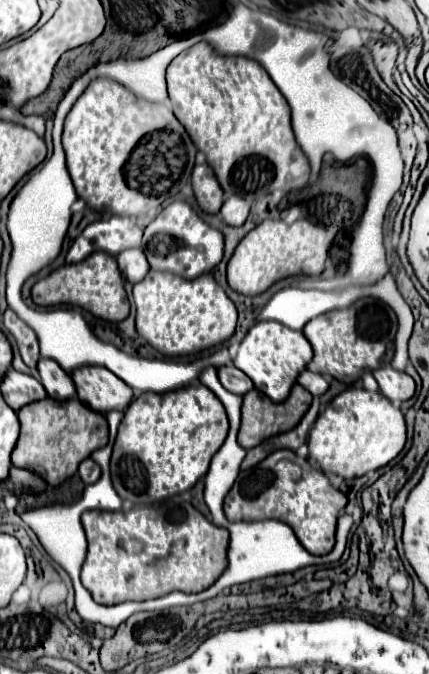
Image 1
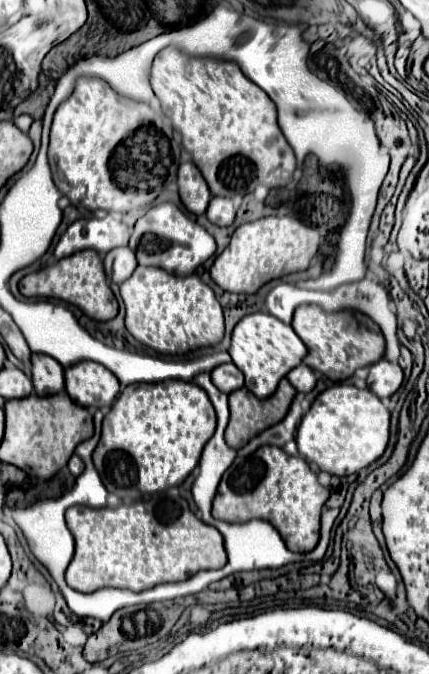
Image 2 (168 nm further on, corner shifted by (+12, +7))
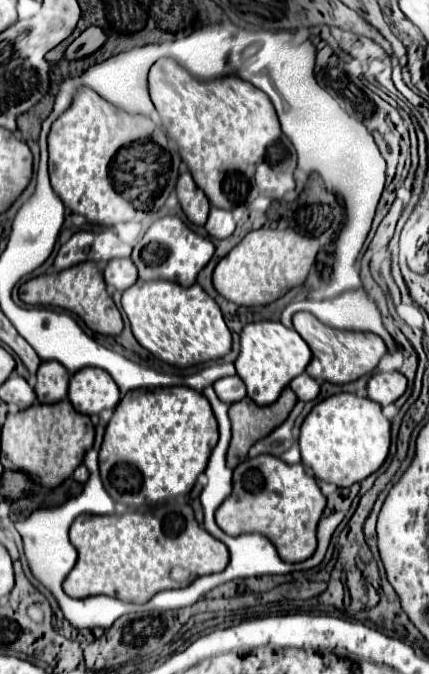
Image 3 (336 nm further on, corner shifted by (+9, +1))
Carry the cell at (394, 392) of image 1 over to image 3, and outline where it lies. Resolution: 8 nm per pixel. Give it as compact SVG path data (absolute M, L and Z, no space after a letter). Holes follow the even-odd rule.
M379 371L367 383L369 399L379 405L395 403L405 393L405 389L407 389L407 379L399 371L391 371L391 373Z

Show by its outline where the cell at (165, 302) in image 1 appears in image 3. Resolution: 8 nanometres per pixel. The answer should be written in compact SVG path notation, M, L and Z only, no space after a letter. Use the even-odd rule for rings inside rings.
M137 281L123 293L123 311L129 317L135 339L157 359L193 367L205 361L221 359L231 351L231 331L223 321L219 305L201 289L201 285L181 287L171 281Z

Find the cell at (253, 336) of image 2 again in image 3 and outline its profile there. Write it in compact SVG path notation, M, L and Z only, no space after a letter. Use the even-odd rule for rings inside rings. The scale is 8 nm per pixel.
M257 321L245 325L241 331L241 353L235 361L235 369L247 387L247 397L257 405L271 405L283 387L305 371L309 361L311 349L295 329L287 329L281 321Z

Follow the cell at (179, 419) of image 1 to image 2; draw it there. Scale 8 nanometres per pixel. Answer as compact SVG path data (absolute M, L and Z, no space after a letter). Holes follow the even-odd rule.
M168 379L154 385L128 385L104 417L94 465L104 487L124 501L132 499L132 489L140 493L164 491L190 475L214 429L214 407L196 383Z

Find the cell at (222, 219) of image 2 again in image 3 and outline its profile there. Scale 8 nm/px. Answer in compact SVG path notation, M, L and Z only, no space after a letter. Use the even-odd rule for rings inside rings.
M211 209L209 211L209 219L205 223L205 229L207 233L213 237L213 239L225 239L229 237L233 231L235 231L235 221L233 221L233 215L231 211L225 211L225 209Z

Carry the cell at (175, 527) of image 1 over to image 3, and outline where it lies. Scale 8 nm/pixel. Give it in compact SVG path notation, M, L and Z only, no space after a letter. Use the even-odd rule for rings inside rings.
M173 499L149 509L127 511L125 515L79 515L69 529L69 537L73 547L79 551L79 559L73 571L63 581L63 591L75 599L85 599L91 595L111 595L125 603L147 603L159 591L187 587L195 577L219 573L229 563L227 547L199 527L193 509L187 503L179 503ZM173 567L181 567L181 573L177 573L175 579L171 577Z

